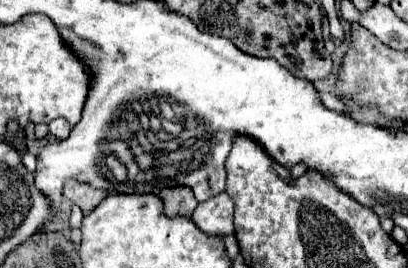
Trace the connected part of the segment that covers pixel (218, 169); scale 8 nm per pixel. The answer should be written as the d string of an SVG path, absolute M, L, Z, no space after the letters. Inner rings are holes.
M212 138L212 152L208 154L206 166L190 172L180 174L180 184L190 186L194 192L194 198L198 202L204 202L216 194L222 194L226 188L226 170L224 162L228 158L228 152L232 148L234 138Z

